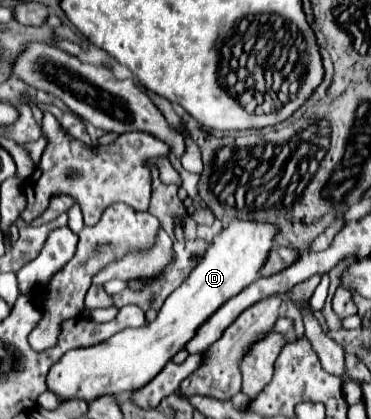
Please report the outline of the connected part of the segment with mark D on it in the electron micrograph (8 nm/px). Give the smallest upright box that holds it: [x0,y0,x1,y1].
[46,219,280,403]

